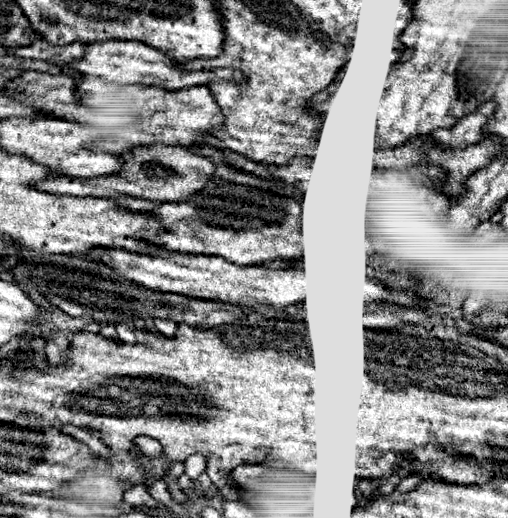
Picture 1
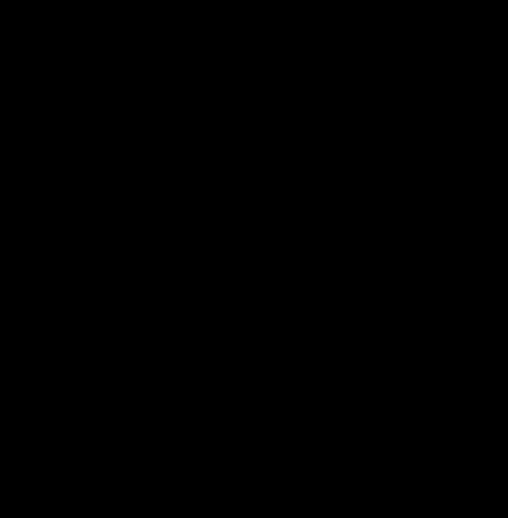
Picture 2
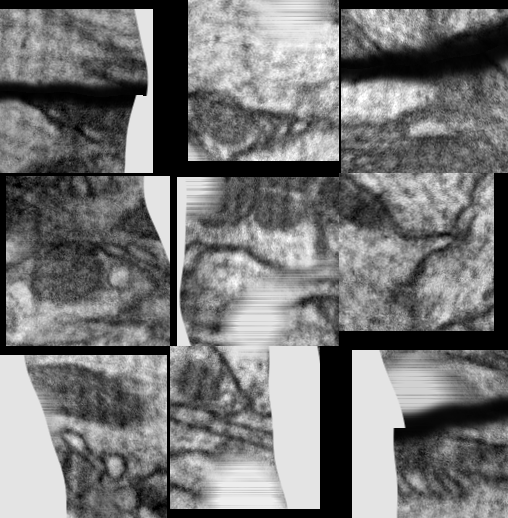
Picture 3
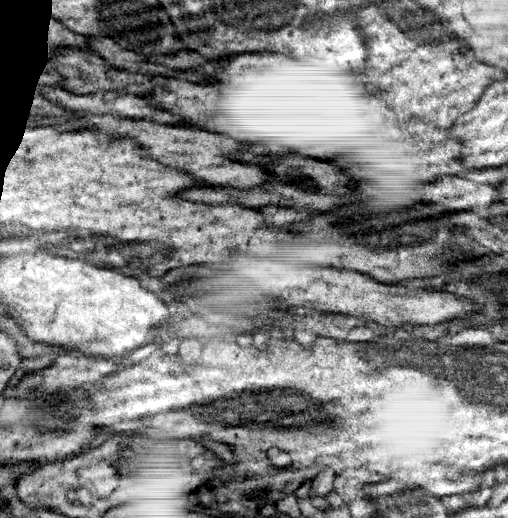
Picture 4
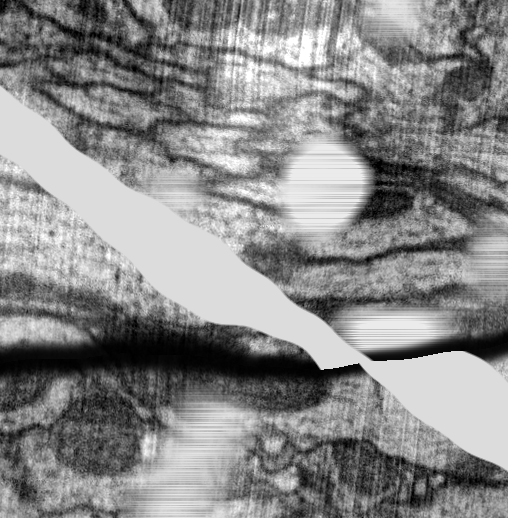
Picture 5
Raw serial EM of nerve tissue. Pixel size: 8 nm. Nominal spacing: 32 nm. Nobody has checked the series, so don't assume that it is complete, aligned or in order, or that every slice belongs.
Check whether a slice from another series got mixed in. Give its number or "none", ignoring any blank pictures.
none

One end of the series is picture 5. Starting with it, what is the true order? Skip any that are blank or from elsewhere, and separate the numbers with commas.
5, 3, 1, 4

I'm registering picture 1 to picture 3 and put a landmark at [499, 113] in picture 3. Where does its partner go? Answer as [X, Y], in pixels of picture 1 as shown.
[447, 307]

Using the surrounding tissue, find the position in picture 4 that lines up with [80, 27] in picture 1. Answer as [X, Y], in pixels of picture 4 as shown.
[229, 37]

